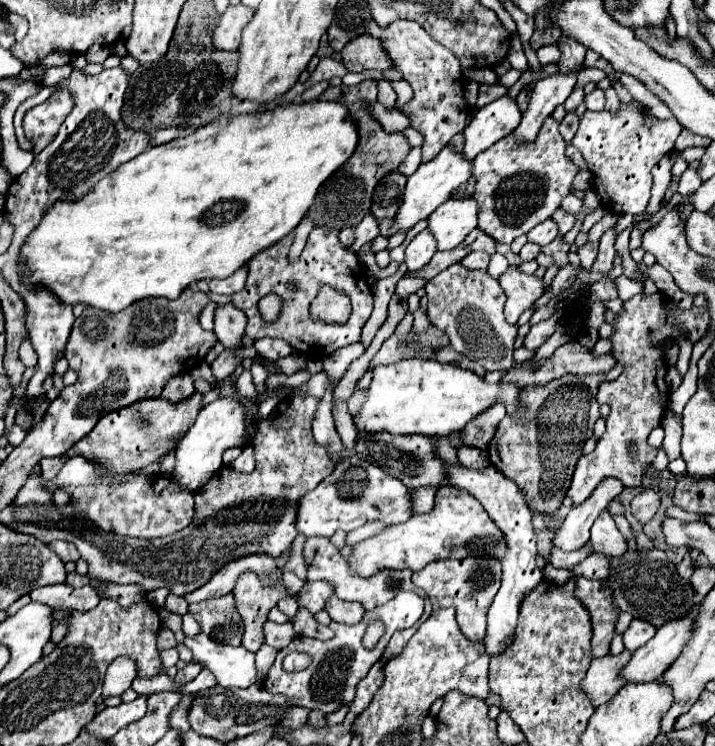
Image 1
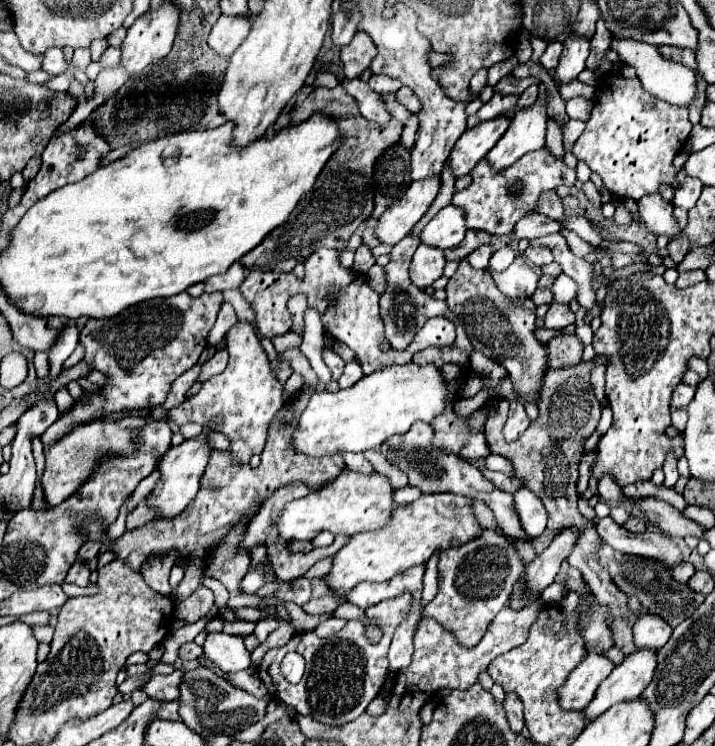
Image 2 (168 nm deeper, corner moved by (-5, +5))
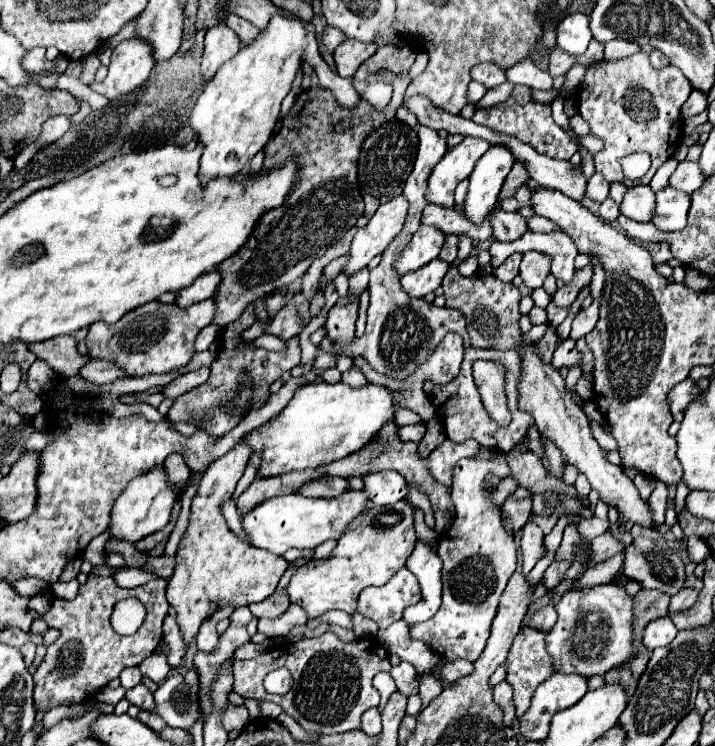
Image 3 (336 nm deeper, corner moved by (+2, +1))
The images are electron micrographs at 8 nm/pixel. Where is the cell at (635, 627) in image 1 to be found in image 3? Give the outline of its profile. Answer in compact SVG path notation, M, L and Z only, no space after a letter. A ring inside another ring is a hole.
M665 616L665 618L657 618L651 620L645 630L643 630L643 644L647 650L655 650L659 646L667 646L677 634L675 624Z

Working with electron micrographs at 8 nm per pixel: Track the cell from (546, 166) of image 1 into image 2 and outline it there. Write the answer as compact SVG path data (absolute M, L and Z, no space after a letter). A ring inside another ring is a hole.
M546 146L524 154L516 164L502 172L492 172L486 160L482 160L472 170L474 182L452 196L452 204L464 210L466 228L484 230L488 234L510 234L518 218L532 212L540 194L546 190L556 190L558 186L572 186L576 182L576 172L570 170L562 158L556 158Z

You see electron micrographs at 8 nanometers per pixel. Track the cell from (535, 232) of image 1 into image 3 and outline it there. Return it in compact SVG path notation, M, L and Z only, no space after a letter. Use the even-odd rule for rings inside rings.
M499 210L495 214L495 220L493 220L493 236L499 242L513 242L513 240L521 238L527 230L529 230L527 228L527 220L519 212L509 214L509 212Z

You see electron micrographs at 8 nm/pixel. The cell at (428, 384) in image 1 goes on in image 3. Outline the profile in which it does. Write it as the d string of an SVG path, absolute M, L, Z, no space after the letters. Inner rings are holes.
M311 382L293 394L291 402L277 418L251 430L245 438L253 452L263 454L259 474L279 476L293 470L319 468L357 452L371 442L387 422L395 420L395 410L399 408L401 404L387 386L369 382L361 388L351 388L343 382Z

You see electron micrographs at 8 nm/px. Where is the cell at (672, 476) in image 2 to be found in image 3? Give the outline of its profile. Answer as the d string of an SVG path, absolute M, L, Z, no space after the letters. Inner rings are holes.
M657 482L653 494L649 496L649 504L651 504L651 510L655 512L655 524L661 526L667 510L667 484Z

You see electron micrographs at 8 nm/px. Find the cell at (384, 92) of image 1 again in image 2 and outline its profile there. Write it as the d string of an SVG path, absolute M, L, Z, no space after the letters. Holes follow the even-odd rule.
M404 86L404 88L400 88L396 94L398 94L398 100L400 100L410 112L418 112L418 110L422 108L422 102L418 100L418 96L416 96L410 88Z

